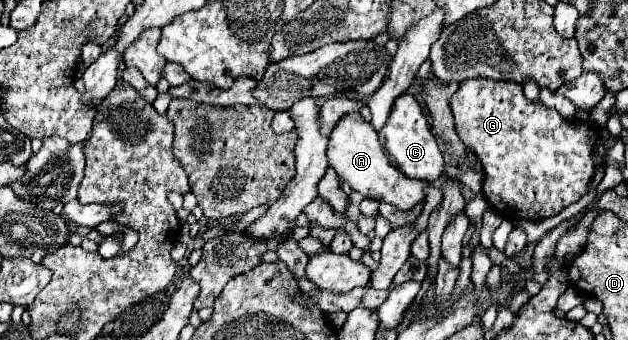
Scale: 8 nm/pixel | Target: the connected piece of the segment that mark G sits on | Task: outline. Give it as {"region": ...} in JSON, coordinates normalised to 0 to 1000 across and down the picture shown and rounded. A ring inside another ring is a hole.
{"region":[[[744,235],[718,288],[725,382],[740,429],[747,429],[769,482],[769,571],[785,624],[814,647],[865,647],[890,629],[906,600],[919,594],[935,559],[947,512],[944,441],[954,418],[957,376],[944,359],[903,353],[887,324],[846,300],[833,282],[833,259],[820,241],[791,235]]]}

